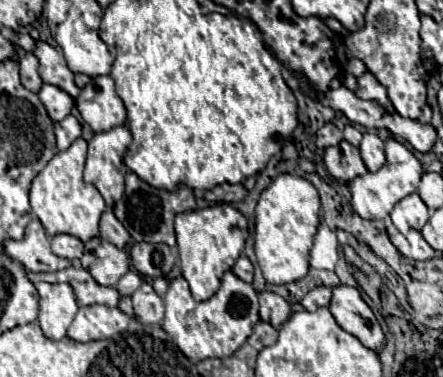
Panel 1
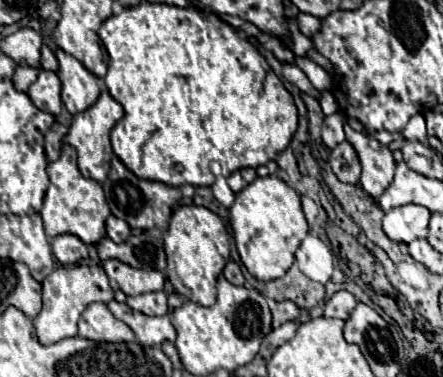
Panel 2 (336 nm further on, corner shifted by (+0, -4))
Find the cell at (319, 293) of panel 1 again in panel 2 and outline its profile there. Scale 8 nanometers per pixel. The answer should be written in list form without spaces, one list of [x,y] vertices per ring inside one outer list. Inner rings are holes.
[[[341,290],[331,300],[325,302],[323,316],[325,318],[341,318],[341,320],[347,320],[349,314],[351,314],[351,310],[355,306],[357,306],[357,298],[353,294],[349,294],[347,290]]]

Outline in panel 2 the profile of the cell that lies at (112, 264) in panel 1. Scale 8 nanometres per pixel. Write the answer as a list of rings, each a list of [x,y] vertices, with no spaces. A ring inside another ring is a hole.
[[[107,260],[103,264],[111,288],[123,290],[125,294],[143,294],[143,292],[157,292],[163,290],[167,276],[159,270],[139,270],[131,268],[119,260]]]

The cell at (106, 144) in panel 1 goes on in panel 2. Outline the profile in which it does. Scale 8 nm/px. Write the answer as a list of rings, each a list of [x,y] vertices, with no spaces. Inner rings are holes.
[[[105,88],[101,90],[101,94],[95,100],[95,104],[91,104],[87,110],[83,110],[83,112],[79,112],[79,114],[73,116],[69,132],[65,134],[63,142],[69,144],[69,146],[73,146],[77,150],[79,170],[81,170],[83,176],[93,178],[97,182],[107,180],[107,172],[111,168],[111,156],[113,156],[111,142],[109,142],[109,132],[111,132],[111,128],[117,124],[117,120],[121,116],[123,116],[121,104]]]

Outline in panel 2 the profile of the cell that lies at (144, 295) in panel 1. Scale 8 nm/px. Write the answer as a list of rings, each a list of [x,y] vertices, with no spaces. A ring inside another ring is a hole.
[[[147,292],[139,296],[127,296],[127,306],[147,316],[163,316],[167,314],[167,296],[165,292]]]

